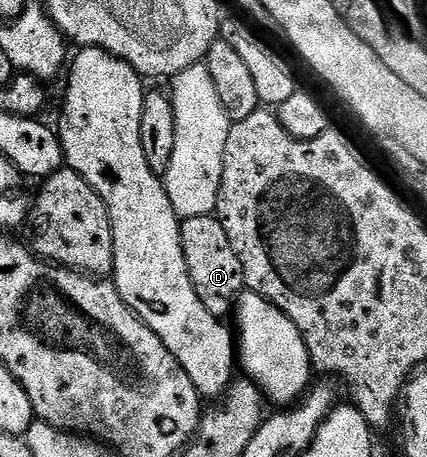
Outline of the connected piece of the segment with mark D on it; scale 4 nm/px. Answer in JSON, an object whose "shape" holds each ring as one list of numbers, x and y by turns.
{"shape":[[215,215,184,218,181,222,181,242,183,259,187,259,187,275,191,275,195,295,199,295,203,307,207,307,211,315,228,318,228,313,230,316,234,312,237,299,246,292,246,288,243,263,239,263,239,255,235,255,235,247,231,247,231,239,227,239,223,223]]}

